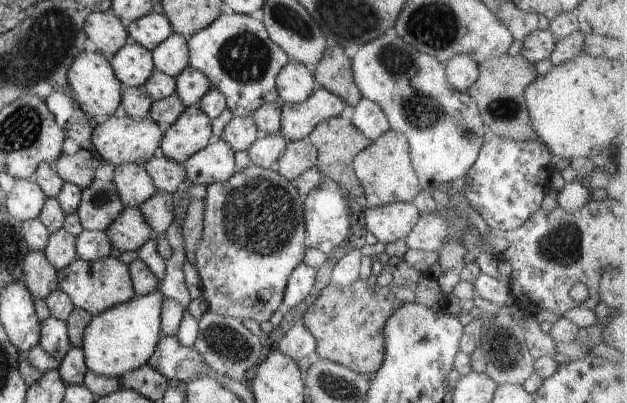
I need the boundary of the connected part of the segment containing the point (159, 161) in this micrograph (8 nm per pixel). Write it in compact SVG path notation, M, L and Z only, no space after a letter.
M153 155L153 158L148 160L144 166L149 176L153 178L157 191L169 194L175 194L187 176L184 164L176 163L173 159L163 156Z

